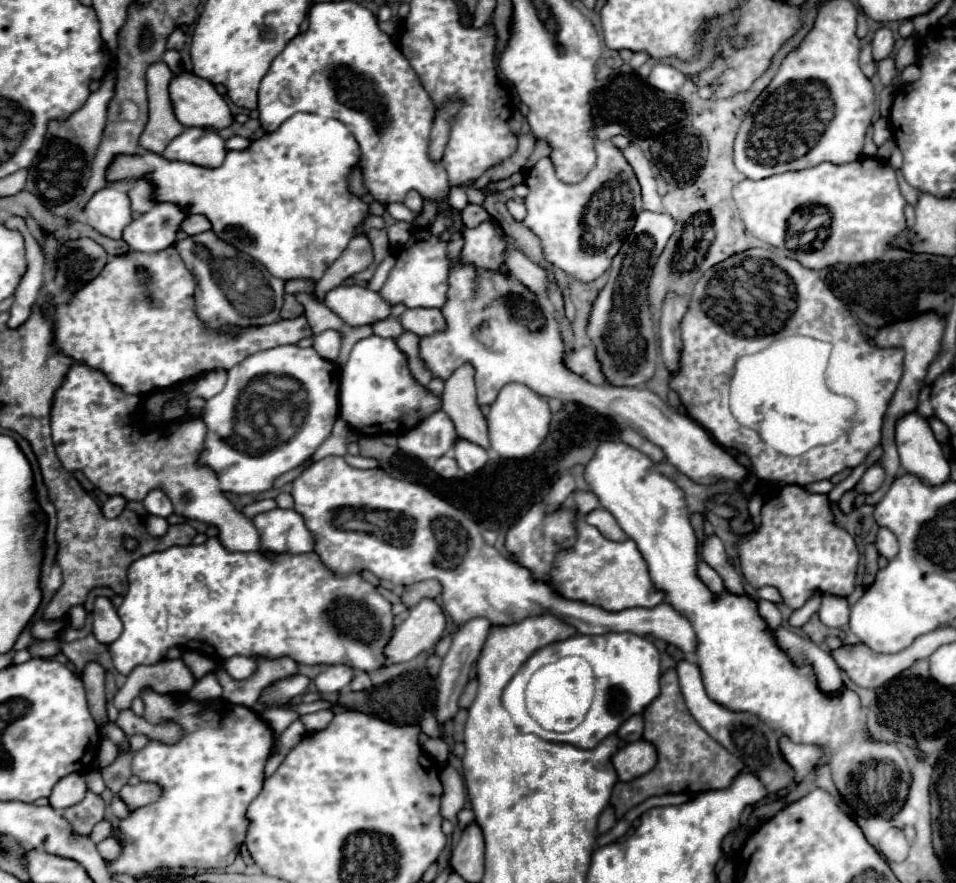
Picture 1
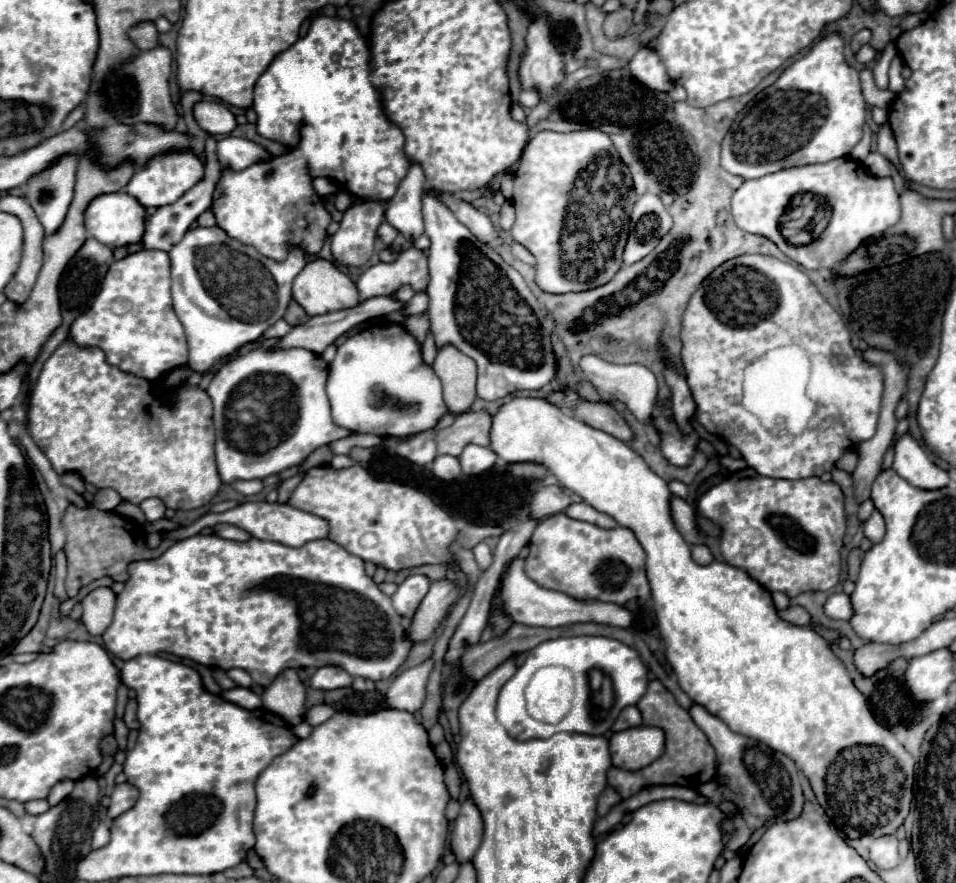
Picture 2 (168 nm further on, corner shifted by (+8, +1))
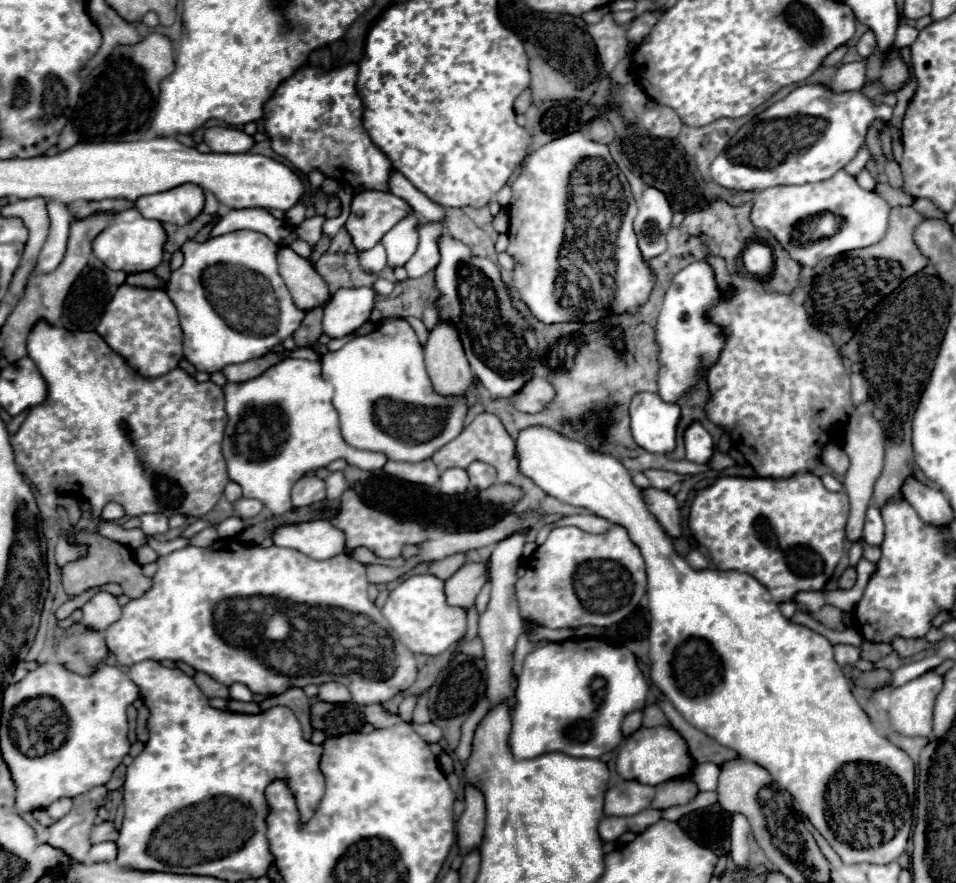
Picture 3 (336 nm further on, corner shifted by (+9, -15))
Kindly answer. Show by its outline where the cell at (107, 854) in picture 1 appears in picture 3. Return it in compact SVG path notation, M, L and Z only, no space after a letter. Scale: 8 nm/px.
M99 842L99 844L93 844L91 850L89 850L89 862L115 862L117 858L117 846L115 842Z

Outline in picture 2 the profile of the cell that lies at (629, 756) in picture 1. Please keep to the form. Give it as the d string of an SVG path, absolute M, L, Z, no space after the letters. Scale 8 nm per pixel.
M628 728L610 738L612 764L622 770L640 770L664 752L664 732L660 728Z

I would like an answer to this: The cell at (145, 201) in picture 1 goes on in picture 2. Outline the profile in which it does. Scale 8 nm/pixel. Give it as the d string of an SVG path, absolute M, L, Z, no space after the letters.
M170 150L154 156L146 166L138 168L124 188L126 194L134 196L146 208L158 208L176 202L186 190L204 178L204 162L192 150Z

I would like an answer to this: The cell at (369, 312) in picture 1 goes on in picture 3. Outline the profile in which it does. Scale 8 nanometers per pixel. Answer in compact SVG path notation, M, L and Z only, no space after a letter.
M279 246L277 264L281 278L285 280L295 304L301 310L307 312L327 302L329 298L327 284L319 276L319 272L307 262L307 258L301 258L289 246Z

